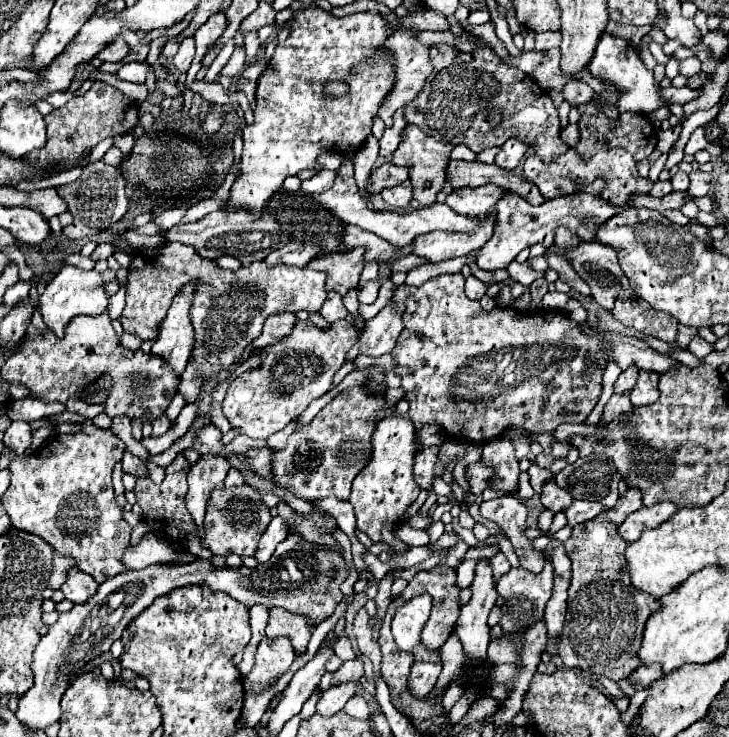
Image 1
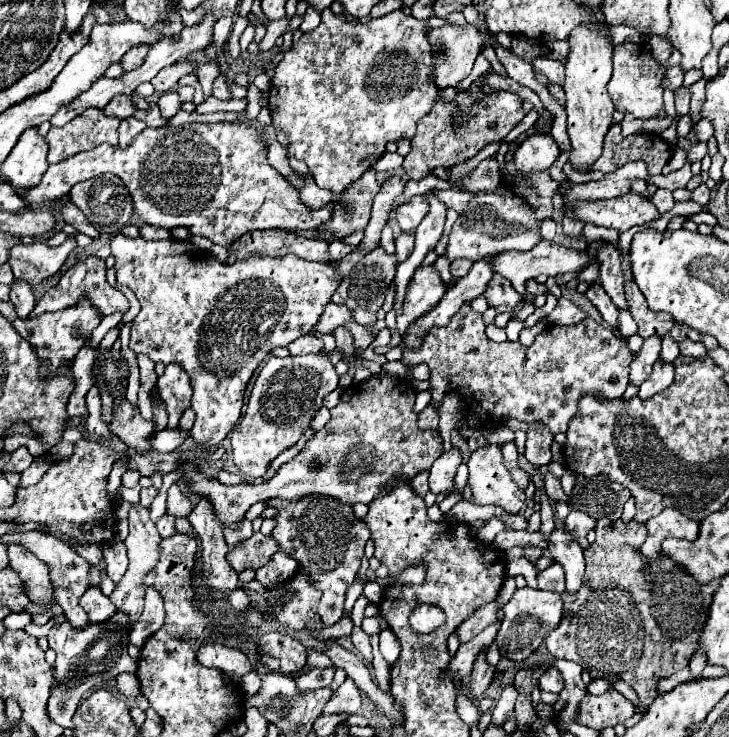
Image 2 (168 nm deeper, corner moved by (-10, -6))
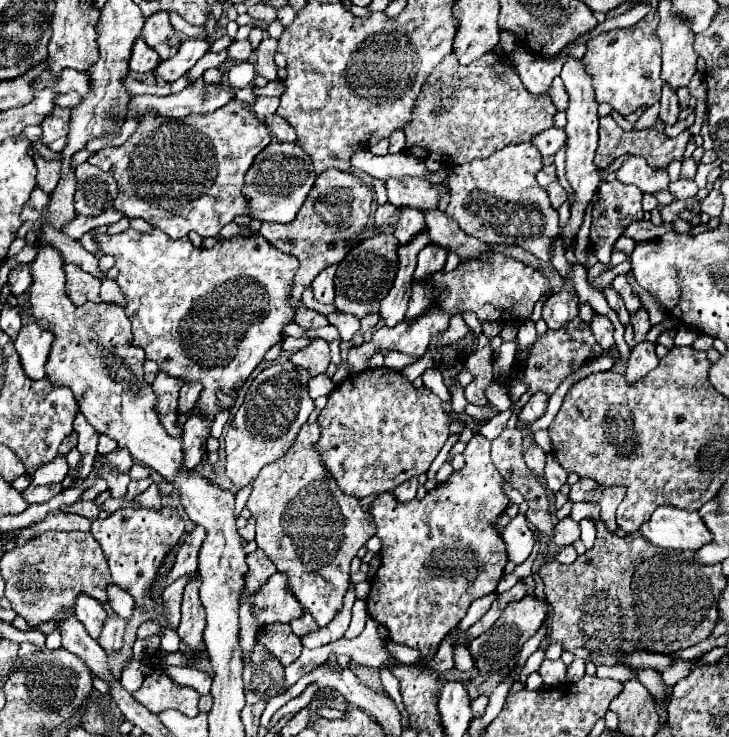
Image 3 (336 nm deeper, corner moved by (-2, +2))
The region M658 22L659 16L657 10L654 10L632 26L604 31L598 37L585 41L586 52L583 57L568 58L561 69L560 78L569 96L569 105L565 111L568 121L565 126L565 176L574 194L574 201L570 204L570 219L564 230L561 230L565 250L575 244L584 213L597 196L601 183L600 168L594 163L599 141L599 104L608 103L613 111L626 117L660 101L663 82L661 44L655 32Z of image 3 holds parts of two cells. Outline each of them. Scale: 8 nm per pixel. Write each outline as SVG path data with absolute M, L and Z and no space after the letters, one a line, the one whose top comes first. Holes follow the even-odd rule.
M657 10L636 24L622 29L604 31L585 41L586 52L581 57L594 86L595 101L608 103L613 111L626 117L642 107L650 108L661 98L661 44L656 35L659 22Z
M568 58L561 70L560 78L569 96L569 105L565 111L568 121L565 126L567 135L565 143L565 176L572 194L574 194L574 201L571 201L570 204L570 219L564 226L564 230L561 230L563 247L568 250L570 246L575 244L576 236L583 223L584 213L586 213L594 197L597 196L601 183L600 168L596 167L594 163L599 141L599 116L597 114L599 104L595 101L592 79L588 76L581 58Z

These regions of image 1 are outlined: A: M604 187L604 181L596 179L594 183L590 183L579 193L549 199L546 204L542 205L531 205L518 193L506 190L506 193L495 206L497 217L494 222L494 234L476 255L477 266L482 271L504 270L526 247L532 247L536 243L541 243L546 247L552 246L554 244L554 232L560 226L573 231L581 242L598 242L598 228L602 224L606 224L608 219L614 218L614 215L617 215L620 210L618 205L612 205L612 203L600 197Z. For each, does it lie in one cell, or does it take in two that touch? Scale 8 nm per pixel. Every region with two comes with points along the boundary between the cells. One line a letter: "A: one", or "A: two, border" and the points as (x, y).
A: one

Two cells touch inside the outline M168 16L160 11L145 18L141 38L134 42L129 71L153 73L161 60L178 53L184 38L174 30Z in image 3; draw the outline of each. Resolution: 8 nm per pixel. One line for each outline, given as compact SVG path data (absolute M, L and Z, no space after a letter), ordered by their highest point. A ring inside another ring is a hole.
M160 11L145 18L141 39L152 47L161 60L173 57L178 53L184 38L179 35L168 20L169 15Z
M138 38L134 42L129 61L129 71L143 74L153 73L160 63L161 57L143 39Z

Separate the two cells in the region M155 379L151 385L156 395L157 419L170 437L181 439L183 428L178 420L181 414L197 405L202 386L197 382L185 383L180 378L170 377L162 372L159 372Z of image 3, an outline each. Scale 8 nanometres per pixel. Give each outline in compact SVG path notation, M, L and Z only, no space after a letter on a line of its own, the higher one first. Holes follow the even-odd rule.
M159 372L152 381L152 389L156 395L155 413L157 419L170 437L181 439L183 428L178 423L180 419L179 391L184 381L180 378L170 377L166 373Z
M197 382L185 383L182 385L179 391L179 408L180 414L186 413L186 411L192 409L197 405L198 398L200 398L201 384Z

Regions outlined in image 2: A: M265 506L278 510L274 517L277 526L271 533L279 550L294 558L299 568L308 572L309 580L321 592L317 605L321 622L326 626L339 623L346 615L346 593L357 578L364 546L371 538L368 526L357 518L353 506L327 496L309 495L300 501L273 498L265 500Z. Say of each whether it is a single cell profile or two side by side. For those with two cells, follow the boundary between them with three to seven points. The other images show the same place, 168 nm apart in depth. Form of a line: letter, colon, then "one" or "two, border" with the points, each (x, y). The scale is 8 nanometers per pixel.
A: one

